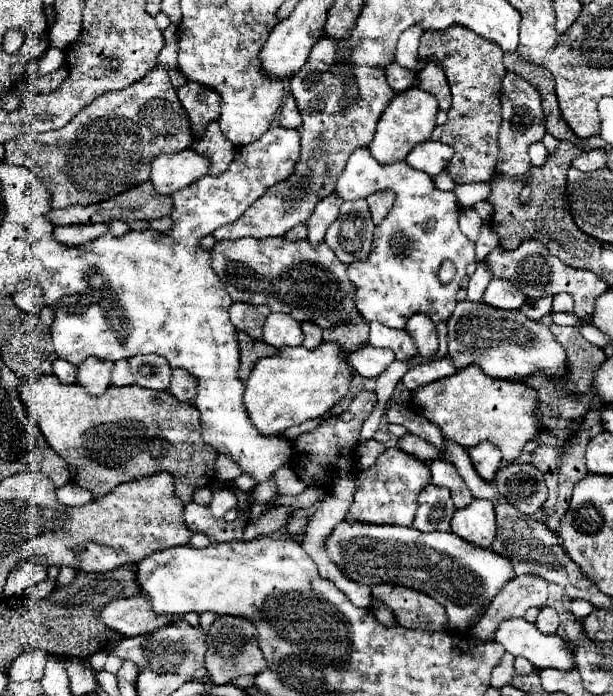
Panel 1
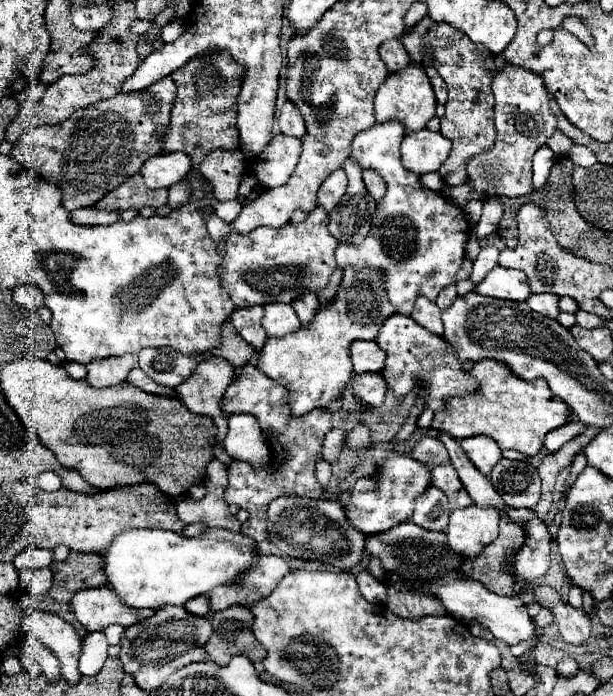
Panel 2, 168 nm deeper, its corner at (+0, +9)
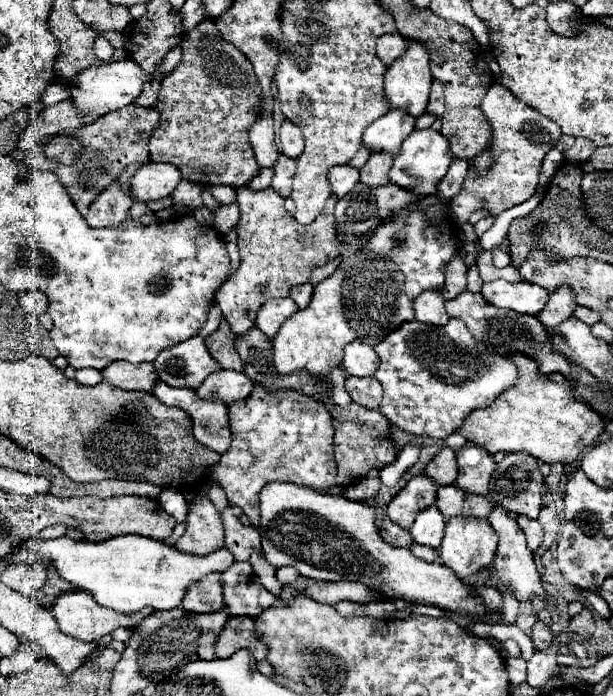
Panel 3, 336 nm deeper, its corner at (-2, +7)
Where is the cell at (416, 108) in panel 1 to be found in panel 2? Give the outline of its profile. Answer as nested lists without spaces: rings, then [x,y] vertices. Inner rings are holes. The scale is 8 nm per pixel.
[[[409,65],[403,71],[397,73],[389,73],[385,83],[377,89],[375,95],[375,117],[379,123],[389,121],[389,119],[397,119],[403,123],[403,127],[407,131],[419,131],[427,125],[427,121],[435,115],[435,95],[433,95],[433,87],[423,71],[423,67],[417,65]]]

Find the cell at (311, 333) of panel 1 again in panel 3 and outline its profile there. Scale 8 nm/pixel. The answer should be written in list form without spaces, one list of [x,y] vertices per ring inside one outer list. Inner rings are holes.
[[[305,283],[305,285],[295,285],[291,289],[291,299],[299,305],[299,309],[305,309],[309,305],[313,297],[313,285],[311,283]]]

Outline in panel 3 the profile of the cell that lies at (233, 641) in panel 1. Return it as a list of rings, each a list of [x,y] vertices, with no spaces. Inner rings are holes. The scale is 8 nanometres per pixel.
[[[229,617],[223,631],[215,643],[215,655],[227,659],[229,655],[237,653],[239,649],[249,649],[257,661],[265,659],[267,645],[257,641],[253,633],[253,619],[251,617]]]

